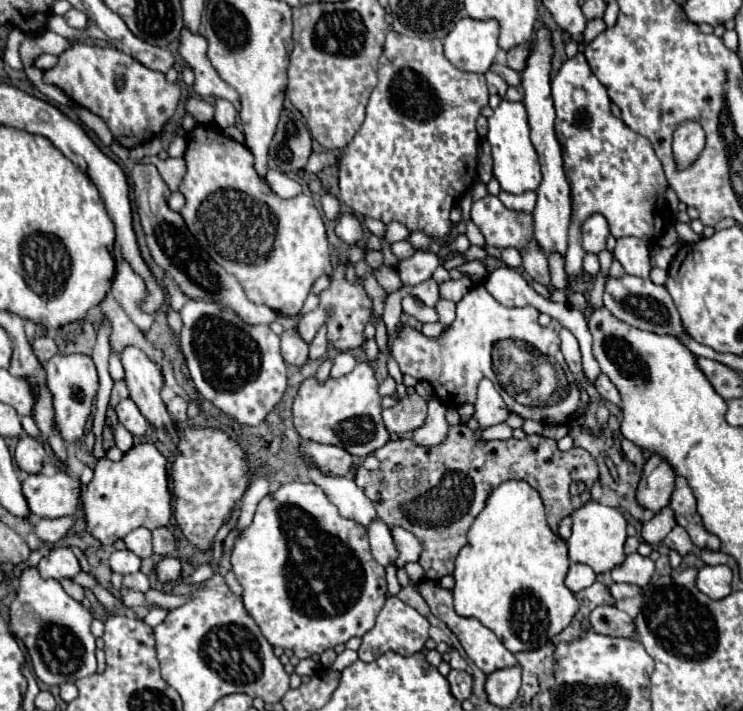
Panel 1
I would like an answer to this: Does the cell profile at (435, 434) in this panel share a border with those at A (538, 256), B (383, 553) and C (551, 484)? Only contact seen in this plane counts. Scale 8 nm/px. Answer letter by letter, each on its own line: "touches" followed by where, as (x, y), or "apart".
A: apart
B: apart
C: touches (433, 444)

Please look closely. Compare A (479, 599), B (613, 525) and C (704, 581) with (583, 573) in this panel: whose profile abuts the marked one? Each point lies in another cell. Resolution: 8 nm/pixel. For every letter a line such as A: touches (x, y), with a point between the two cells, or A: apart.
A: touches (564, 580)
B: touches (585, 564)
C: apart

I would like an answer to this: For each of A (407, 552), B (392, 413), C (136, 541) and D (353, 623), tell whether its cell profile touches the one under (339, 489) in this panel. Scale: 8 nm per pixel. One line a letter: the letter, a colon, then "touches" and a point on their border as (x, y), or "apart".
A: apart
B: apart
C: apart
D: touches (338, 509)

